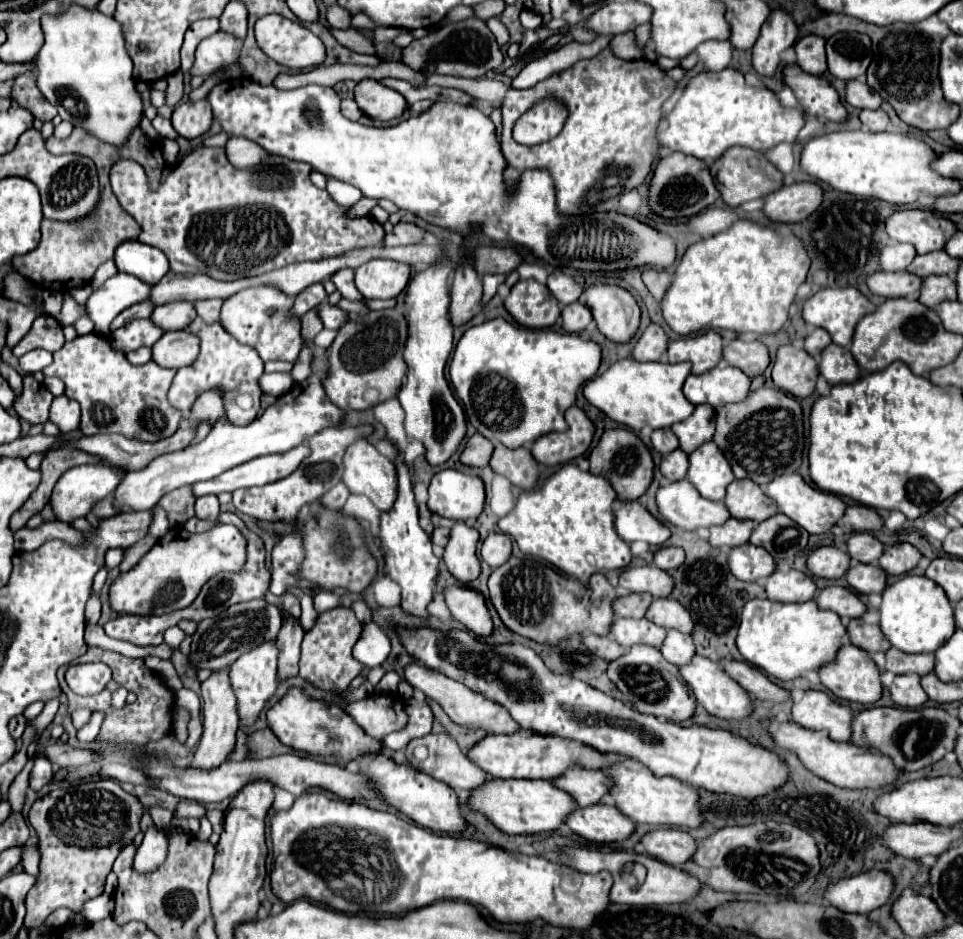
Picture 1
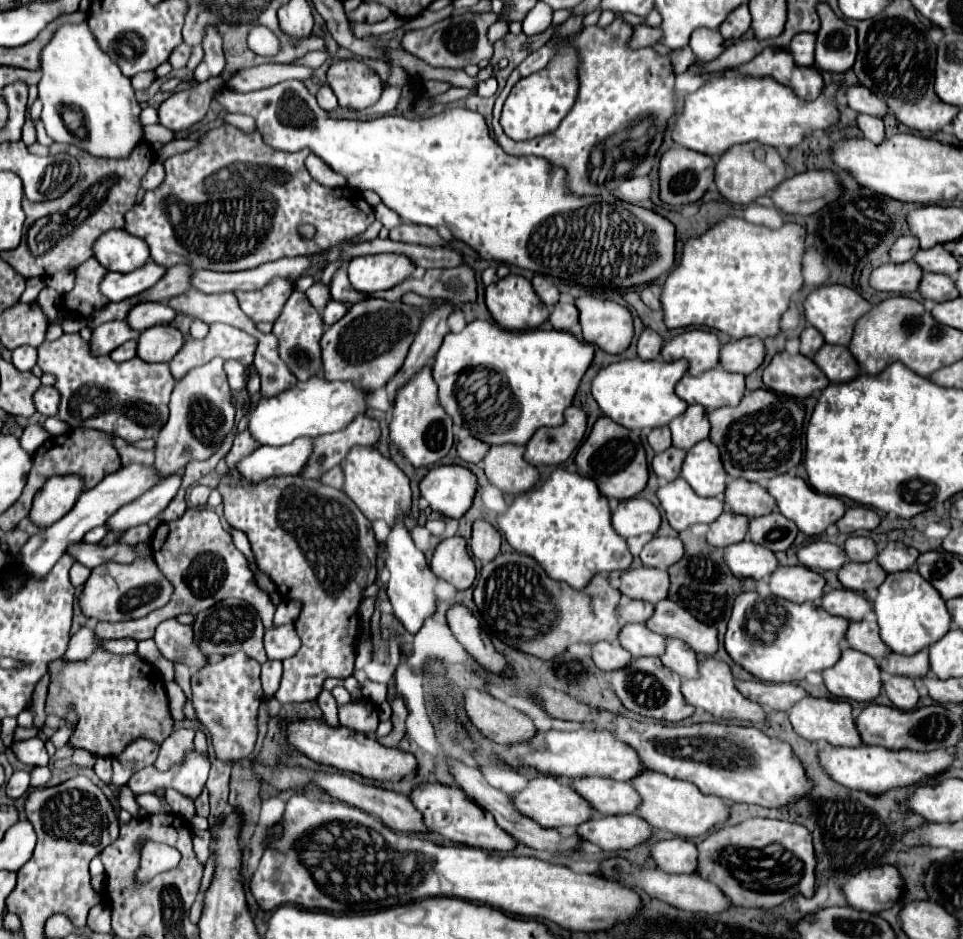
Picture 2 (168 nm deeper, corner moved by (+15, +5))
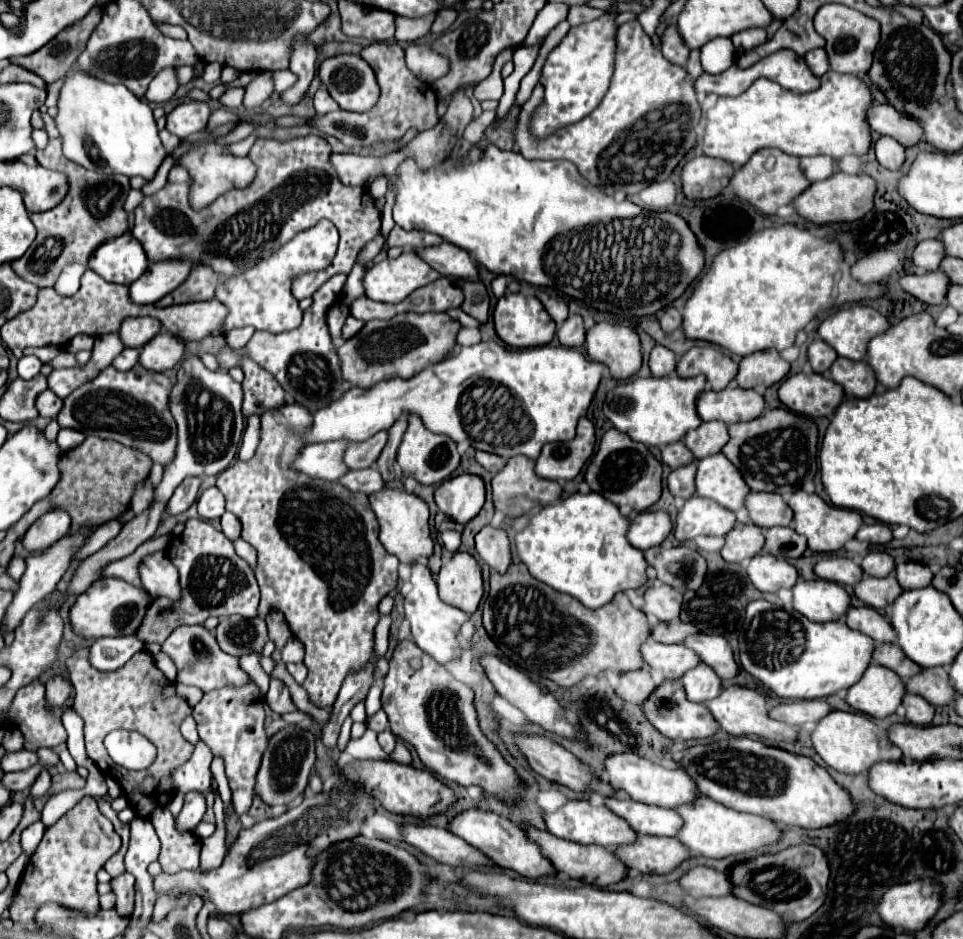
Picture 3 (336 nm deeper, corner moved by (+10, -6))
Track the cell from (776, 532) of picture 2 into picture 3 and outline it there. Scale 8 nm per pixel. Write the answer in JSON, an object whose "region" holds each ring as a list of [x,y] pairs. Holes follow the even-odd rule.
{"region":[[[786,526],[786,528],[768,528],[766,532],[766,544],[764,550],[770,552],[776,558],[784,558],[784,560],[794,560],[800,558],[806,550],[806,538],[800,536],[794,528]]]}

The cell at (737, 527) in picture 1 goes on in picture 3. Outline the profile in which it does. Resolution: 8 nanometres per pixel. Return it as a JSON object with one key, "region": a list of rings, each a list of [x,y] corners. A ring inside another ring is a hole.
{"region":[[[738,522],[728,534],[726,544],[722,548],[722,558],[726,562],[744,562],[750,560],[750,556],[756,556],[762,552],[764,534],[754,524],[742,524]]]}

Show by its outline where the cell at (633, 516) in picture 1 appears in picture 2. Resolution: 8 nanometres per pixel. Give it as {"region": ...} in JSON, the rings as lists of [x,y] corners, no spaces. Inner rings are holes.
{"region":[[[625,499],[617,505],[617,509],[611,515],[611,523],[613,529],[621,535],[621,537],[635,537],[635,535],[643,535],[643,533],[655,533],[659,529],[661,523],[661,515],[657,511],[657,507],[653,503],[649,503],[647,499]]]}

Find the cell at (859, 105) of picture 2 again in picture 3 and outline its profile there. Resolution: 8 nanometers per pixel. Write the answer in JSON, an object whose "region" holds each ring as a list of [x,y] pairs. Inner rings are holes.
{"region":[[[872,106],[868,114],[868,122],[874,132],[882,136],[892,136],[904,148],[910,148],[924,140],[922,126],[918,126],[914,118],[896,112],[892,106]]]}

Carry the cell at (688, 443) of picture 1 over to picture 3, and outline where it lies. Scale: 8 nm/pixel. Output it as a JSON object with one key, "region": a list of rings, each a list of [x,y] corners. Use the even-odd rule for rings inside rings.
{"region":[[[702,422],[698,428],[690,430],[682,442],[698,460],[718,454],[728,442],[728,426],[724,422]]]}

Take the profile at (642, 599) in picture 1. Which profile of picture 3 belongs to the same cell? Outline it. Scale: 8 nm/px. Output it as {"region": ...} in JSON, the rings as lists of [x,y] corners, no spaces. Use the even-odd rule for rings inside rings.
{"region":[[[670,622],[670,624],[660,624],[658,628],[652,630],[652,638],[662,642],[662,644],[682,644],[686,636],[698,634],[700,630],[694,628],[694,624],[684,624],[684,622]]]}

